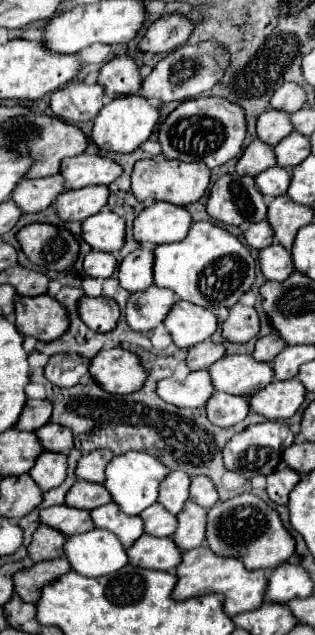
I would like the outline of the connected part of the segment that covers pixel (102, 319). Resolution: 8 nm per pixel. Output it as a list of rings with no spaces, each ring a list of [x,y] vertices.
[[[82,296],[78,304],[78,316],[90,330],[108,332],[116,326],[120,318],[120,308],[114,300],[104,296],[98,296],[98,298]]]

